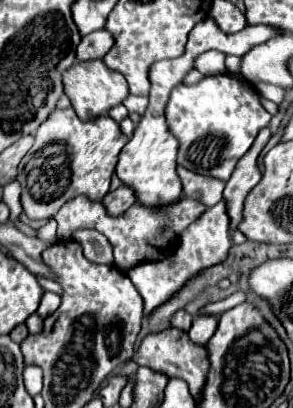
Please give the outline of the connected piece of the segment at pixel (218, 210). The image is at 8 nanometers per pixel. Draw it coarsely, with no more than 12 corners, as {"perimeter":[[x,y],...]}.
{"perimeter":[[225,202],[183,234],[173,260],[125,272],[143,316],[231,248]]}

